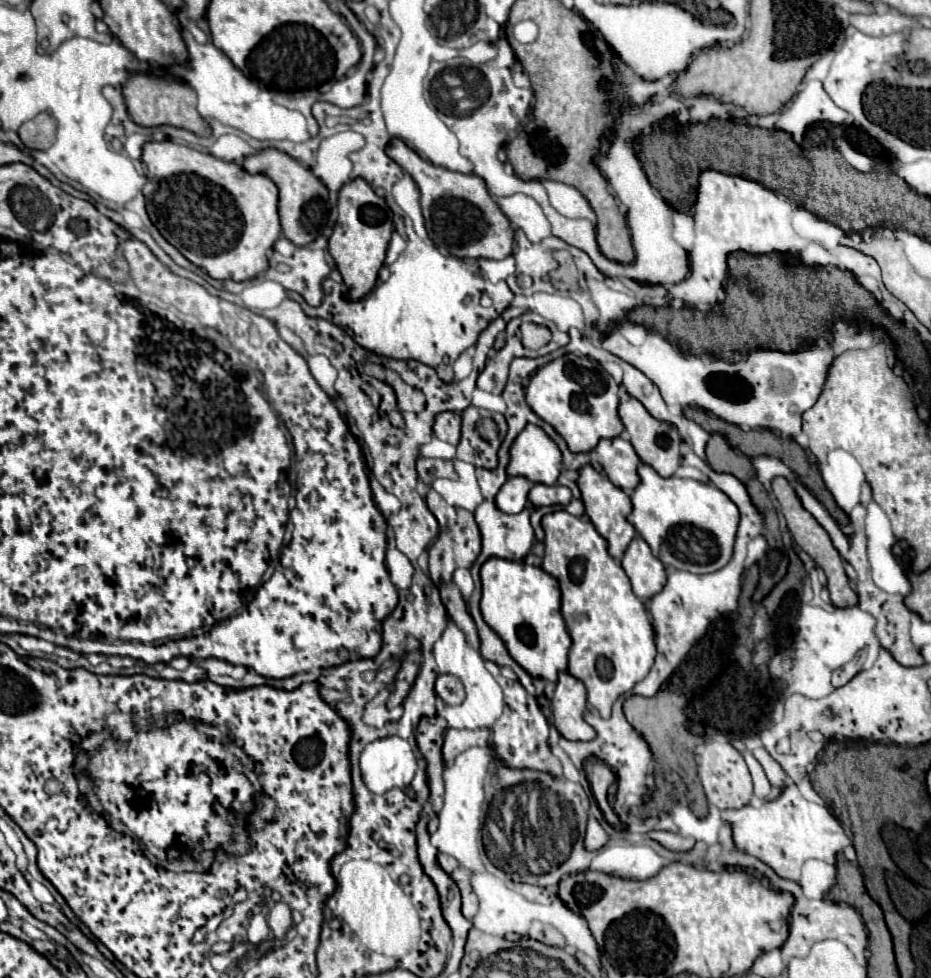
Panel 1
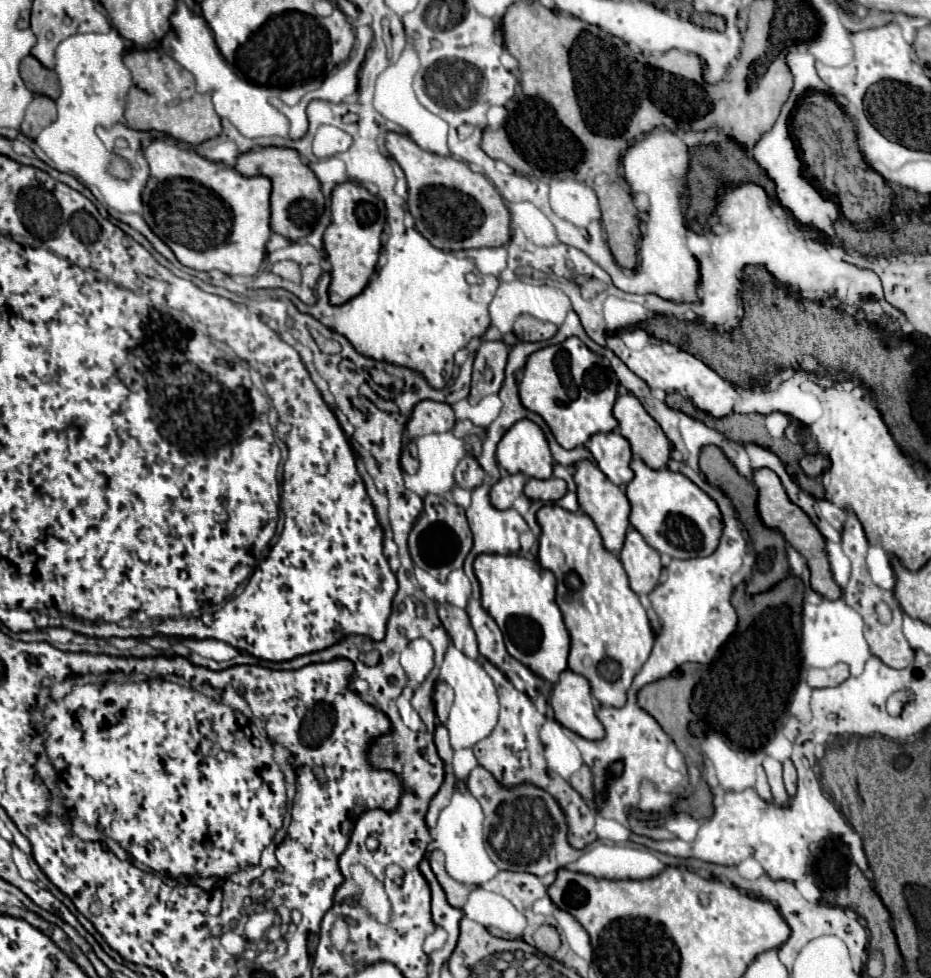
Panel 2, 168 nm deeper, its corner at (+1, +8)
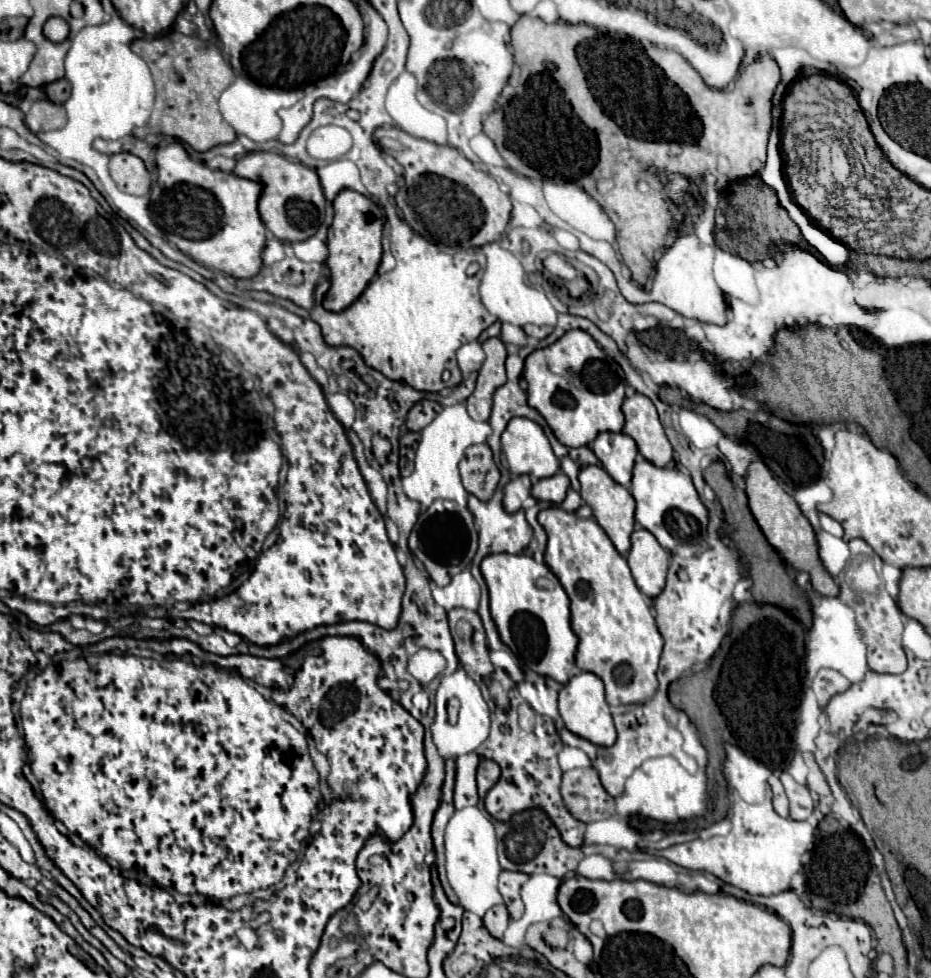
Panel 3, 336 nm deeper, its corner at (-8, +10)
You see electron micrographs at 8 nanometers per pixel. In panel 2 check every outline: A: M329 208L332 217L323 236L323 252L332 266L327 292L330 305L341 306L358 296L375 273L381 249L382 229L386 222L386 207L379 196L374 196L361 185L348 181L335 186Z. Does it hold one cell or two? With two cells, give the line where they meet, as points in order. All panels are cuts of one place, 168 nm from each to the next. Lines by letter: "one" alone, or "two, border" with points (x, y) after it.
A: one

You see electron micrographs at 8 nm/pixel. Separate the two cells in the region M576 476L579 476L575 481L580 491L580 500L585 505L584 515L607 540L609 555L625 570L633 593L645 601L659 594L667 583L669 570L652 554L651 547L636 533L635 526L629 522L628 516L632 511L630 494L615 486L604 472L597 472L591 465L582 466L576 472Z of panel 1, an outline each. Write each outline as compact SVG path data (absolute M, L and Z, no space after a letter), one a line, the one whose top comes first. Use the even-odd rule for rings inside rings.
M591 465L582 466L576 472L575 478L580 491L580 500L585 505L585 517L588 518L597 529L597 532L607 540L608 552L613 559L620 563L629 543L637 534L635 526L629 522L628 516L632 511L630 494L625 493L621 488L615 486L604 472L597 472Z
M638 534L629 543L620 565L639 599L646 601L659 594L667 583L669 570L652 554L651 547Z

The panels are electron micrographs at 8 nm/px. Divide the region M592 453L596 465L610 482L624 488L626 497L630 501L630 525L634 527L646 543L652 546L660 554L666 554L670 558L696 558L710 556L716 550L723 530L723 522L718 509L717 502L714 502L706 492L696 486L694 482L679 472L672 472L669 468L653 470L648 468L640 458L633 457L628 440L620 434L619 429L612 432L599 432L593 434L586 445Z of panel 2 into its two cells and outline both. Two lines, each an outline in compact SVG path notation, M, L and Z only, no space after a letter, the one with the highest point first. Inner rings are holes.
M618 428L612 432L593 434L586 447L610 482L624 488L632 481L634 472L630 469L633 459L631 447Z
M637 457L631 460L630 469L634 478L625 485L624 491L631 506L631 527L640 532L654 550L666 554L665 558L710 556L716 550L723 530L717 502L680 471L653 470Z

